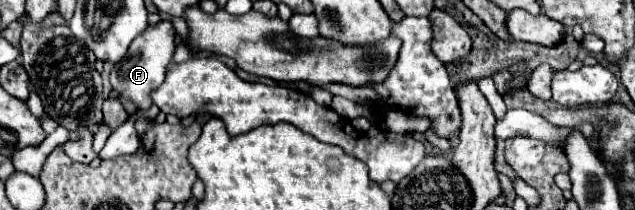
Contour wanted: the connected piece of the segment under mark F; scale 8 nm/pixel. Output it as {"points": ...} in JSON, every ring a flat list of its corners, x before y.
{"points":[[162,18,158,26,148,26,130,46,126,58,122,58,110,72,110,86,120,94,120,100,130,100,138,110,148,110,152,106,152,92,164,82,166,68,174,56,174,28,168,18]]}

